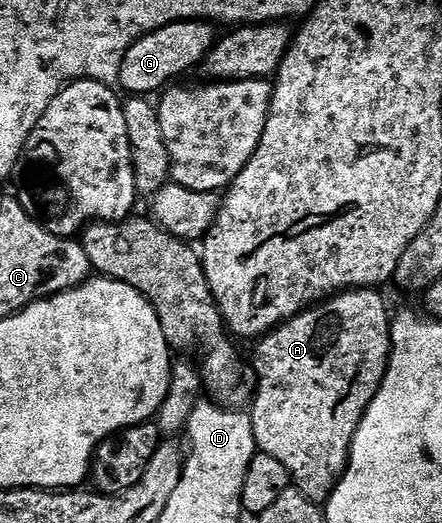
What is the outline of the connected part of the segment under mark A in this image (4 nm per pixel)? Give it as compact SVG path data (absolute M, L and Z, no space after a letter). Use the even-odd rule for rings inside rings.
M373 288L347 290L335 294L332 298L303 311L301 314L295 315L289 321L282 322L276 330L269 331L256 343L258 346L257 351L253 354L253 374L257 377L257 391L254 394L252 391L251 394L251 406L253 402L251 417L253 419L253 431L255 432L258 451L267 456L275 456L275 460L279 460L279 464L283 464L283 468L287 468L292 485L296 490L303 492L303 496L307 496L307 500L318 504L324 504L329 501L329 497L333 495L334 488L340 484L341 478L345 474L345 469L349 467L349 449L353 447L353 437L363 420L363 416L367 412L367 408L371 404L371 400L379 392L381 381L385 378L385 370L389 366L391 310L389 314L384 300L377 294L380 293Z

